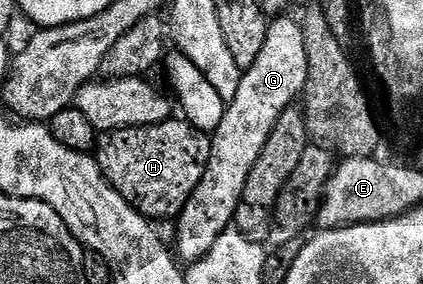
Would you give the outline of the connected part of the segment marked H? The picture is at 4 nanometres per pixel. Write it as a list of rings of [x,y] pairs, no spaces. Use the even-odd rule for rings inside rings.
[[[170,119],[158,125],[144,125],[138,129],[115,129],[105,131],[98,136],[95,146],[97,165],[106,179],[127,199],[127,203],[140,211],[144,217],[154,222],[176,219],[181,216],[187,199],[191,199],[191,191],[199,187],[199,179],[203,179],[203,171],[207,167],[207,159],[213,146],[210,134],[197,129],[187,120]]]

